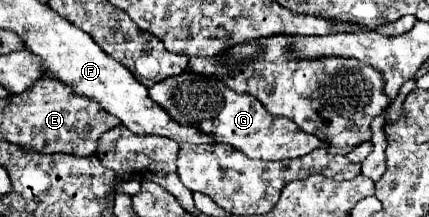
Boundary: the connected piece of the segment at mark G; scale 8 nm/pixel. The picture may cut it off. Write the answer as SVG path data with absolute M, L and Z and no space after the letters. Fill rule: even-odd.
M184 71L178 77L168 77L154 87L148 89L150 97L168 111L172 119L178 123L196 127L206 135L212 135L216 143L232 145L234 149L242 151L246 157L262 159L262 161L282 161L302 157L314 149L326 147L324 141L318 137L302 131L294 121L286 117L272 117L252 95L236 93L220 79Z

